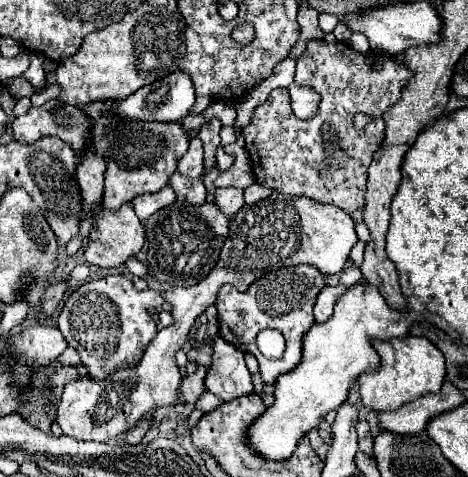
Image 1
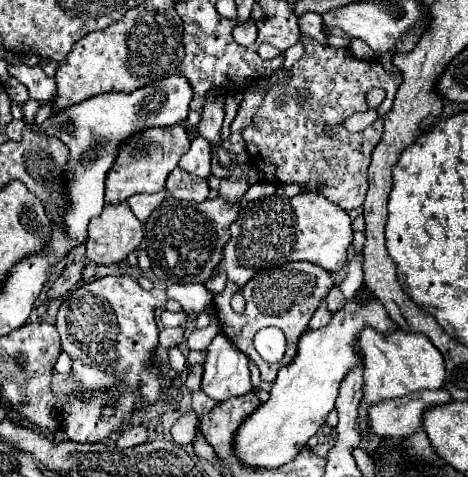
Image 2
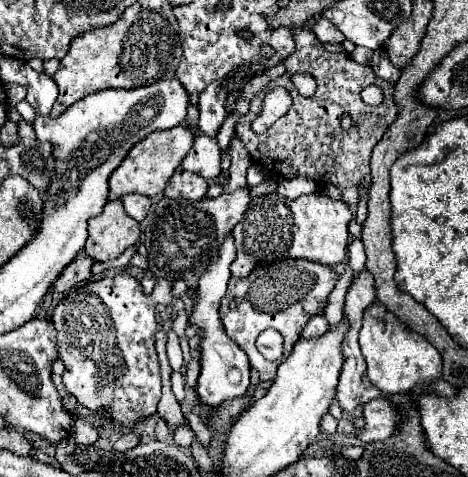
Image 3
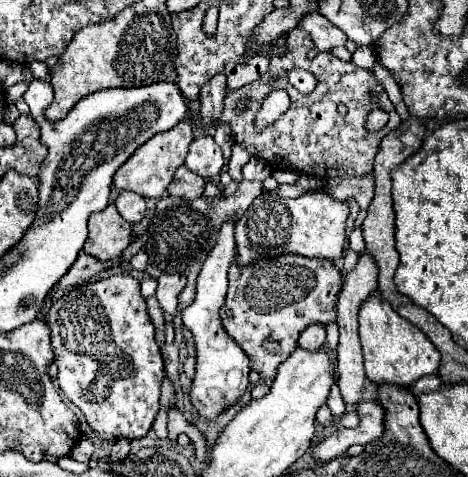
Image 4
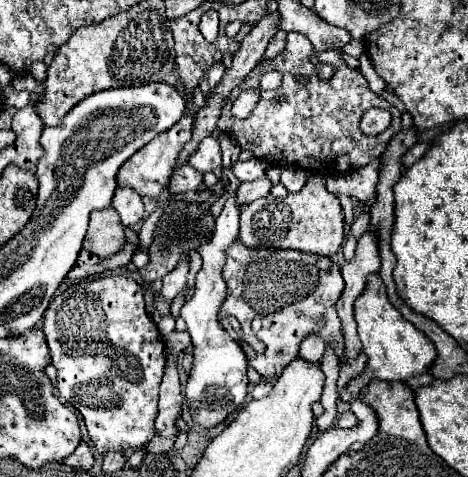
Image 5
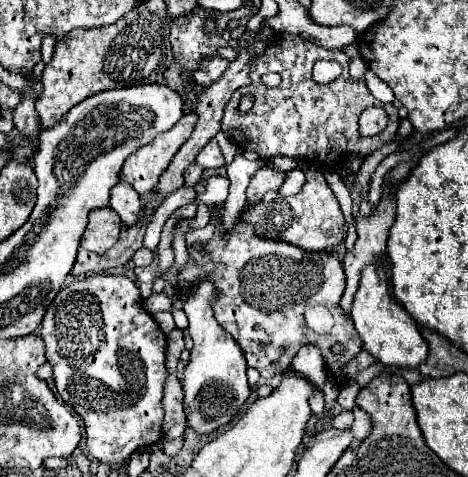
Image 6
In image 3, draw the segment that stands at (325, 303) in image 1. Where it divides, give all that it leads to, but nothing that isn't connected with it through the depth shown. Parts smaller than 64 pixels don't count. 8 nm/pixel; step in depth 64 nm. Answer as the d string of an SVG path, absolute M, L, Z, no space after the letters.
M320 312L316 316L310 318L310 322L306 324L306 328L302 330L302 338L314 338L314 336L320 336L328 330L328 320L326 316Z

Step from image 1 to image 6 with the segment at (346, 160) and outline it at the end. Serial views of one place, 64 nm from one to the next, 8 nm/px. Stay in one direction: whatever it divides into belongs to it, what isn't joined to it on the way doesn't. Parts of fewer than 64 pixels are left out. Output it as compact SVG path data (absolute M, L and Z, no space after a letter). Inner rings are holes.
M280 34L276 44L268 46L250 68L250 84L234 90L232 98L224 108L222 130L242 150L252 150L260 158L272 160L276 156L310 160L322 172L338 172L352 156L360 154L368 158L374 150L392 142L400 126L398 108L394 104L382 104L366 88L364 80L352 80L348 72L348 56L342 50L326 50L310 44L296 34ZM316 60L334 60L342 66L342 74L330 84L318 84L312 80L312 66ZM266 72L278 72L282 76L280 86L266 88L260 76ZM244 94L254 96L252 110L242 116L238 114L238 100ZM368 106L380 106L388 112L388 126L384 132L364 138L358 132L358 118Z

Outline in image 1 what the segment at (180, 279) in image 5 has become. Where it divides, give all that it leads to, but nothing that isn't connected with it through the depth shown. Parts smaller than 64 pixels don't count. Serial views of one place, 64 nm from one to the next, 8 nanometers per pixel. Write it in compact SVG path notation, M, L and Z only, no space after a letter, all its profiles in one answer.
M118 274L106 276L96 282L88 282L80 286L64 304L58 316L58 328L62 336L74 346L80 356L82 364L88 368L92 378L104 378L116 368L132 366L138 362L150 340L156 336L156 320L154 310L162 308L164 298L156 290L142 290L138 292L132 286L132 280Z

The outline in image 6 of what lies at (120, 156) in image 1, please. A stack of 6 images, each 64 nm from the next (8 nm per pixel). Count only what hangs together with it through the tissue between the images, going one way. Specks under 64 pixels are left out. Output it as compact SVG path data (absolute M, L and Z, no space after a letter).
M190 112L190 114L184 114L178 124L174 128L170 128L168 132L164 134L158 134L150 144L146 144L144 148L138 148L122 166L122 172L120 172L120 180L130 184L138 194L152 194L156 192L156 186L158 186L158 180L160 180L160 174L166 172L166 168L170 166L174 154L180 150L180 146L190 138L192 130L194 130L194 124L196 124L198 116L196 112Z

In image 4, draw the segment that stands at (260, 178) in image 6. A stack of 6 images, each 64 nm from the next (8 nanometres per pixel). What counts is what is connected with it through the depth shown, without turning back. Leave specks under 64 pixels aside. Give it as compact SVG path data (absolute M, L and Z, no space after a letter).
M242 182L238 190L230 196L218 196L218 198L196 198L196 200L184 200L174 196L162 196L156 204L154 216L148 224L148 240L146 240L146 254L150 258L146 272L152 278L158 278L162 274L184 274L186 276L186 288L180 292L178 302L180 310L184 310L194 300L196 292L196 276L200 272L200 266L206 260L206 254L216 244L216 238L220 234L220 228L224 222L238 222L240 214L252 204L252 200L262 194L262 182Z

